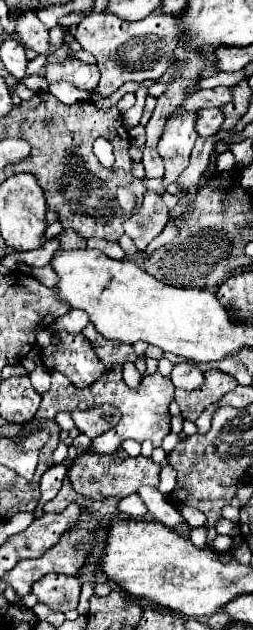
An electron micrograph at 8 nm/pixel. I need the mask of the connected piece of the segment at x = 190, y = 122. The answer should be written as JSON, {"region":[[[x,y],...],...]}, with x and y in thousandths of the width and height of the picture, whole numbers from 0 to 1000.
{"region":[[[723,179],[723,183],[684,183],[644,202],[644,214],[628,217],[621,227],[621,243],[644,252],[652,263],[644,297],[621,303],[628,310],[652,306],[652,294],[684,290],[747,259],[747,243],[779,221],[779,208],[763,198],[771,198],[771,179]]]}

